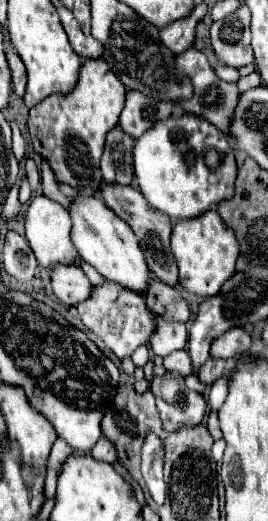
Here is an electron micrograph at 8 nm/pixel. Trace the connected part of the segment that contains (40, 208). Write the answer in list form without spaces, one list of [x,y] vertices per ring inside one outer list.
[[[36,195],[24,211],[26,239],[32,247],[38,263],[44,267],[54,267],[56,263],[72,263],[74,257],[78,255],[70,241],[70,227],[72,227],[72,221],[70,221],[68,211],[60,203],[48,199],[44,195]]]

